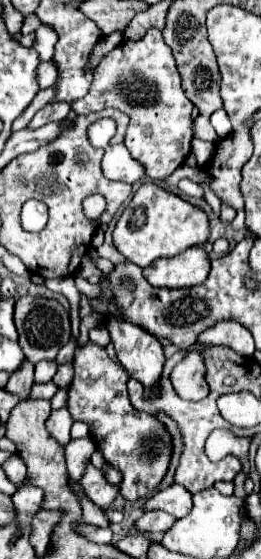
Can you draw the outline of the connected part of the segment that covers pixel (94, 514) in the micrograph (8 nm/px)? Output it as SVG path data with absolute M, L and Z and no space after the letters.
M72 483L72 489L76 489L76 493L78 493L80 501L82 501L82 517L84 517L84 521L90 523L90 525L108 527L108 517L106 517L94 503L88 501L88 497L86 497L84 491L80 489L80 485L78 485L78 483Z

